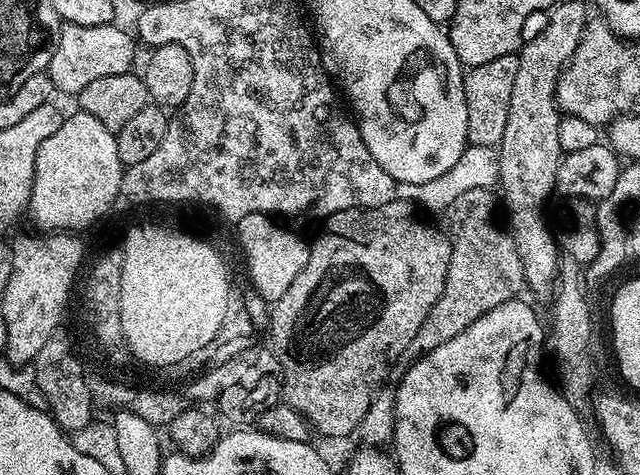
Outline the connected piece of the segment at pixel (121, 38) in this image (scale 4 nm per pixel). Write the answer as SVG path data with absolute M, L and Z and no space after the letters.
M70 22L61 25L56 47L46 71L53 87L76 96L82 88L86 88L86 84L99 80L101 76L129 73L133 69L132 61L136 58L137 43L129 31L128 34L124 30L119 30L116 24L79 26Z

